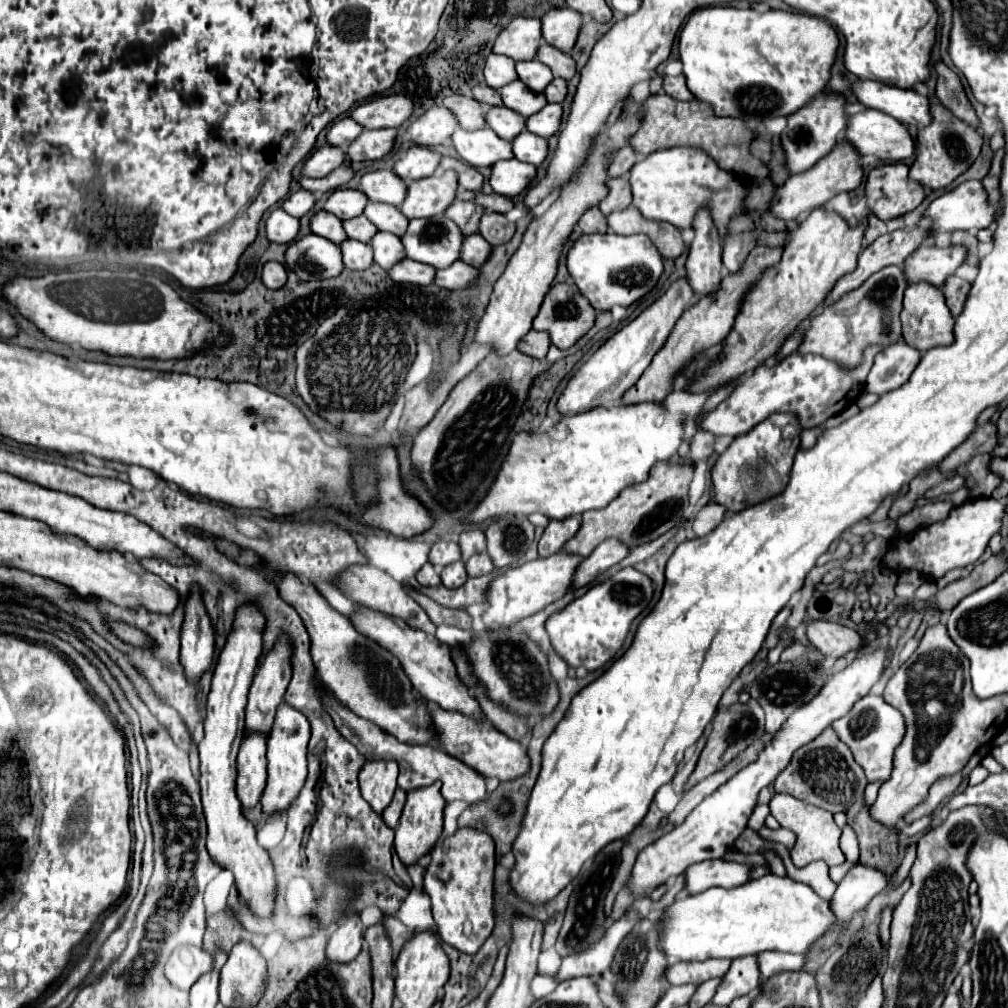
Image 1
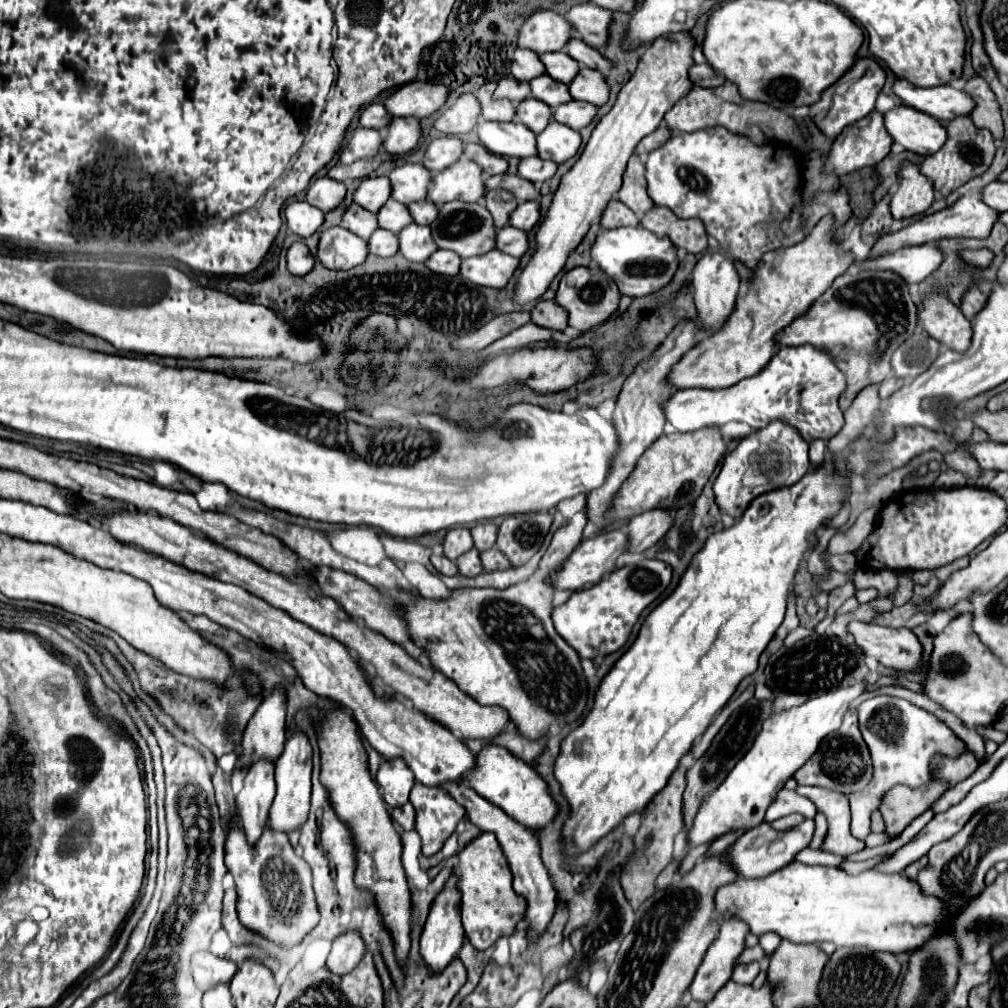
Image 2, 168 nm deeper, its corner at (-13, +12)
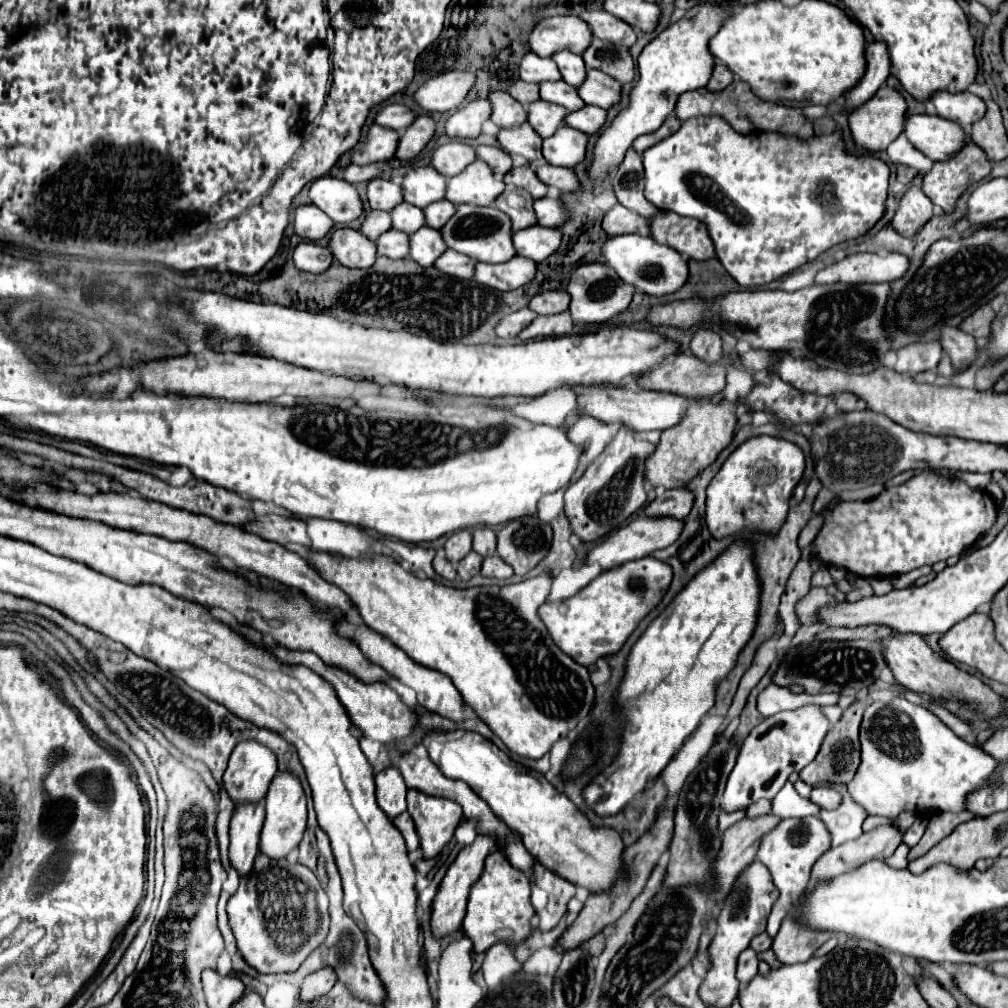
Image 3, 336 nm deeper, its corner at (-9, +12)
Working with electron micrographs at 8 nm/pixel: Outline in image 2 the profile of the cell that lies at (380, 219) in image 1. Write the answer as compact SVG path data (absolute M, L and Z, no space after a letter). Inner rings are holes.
M423 200L423 202L413 202L409 204L409 210L411 210L411 216L417 224L423 224L423 226L429 226L431 220L437 218L439 214L439 206L431 200Z

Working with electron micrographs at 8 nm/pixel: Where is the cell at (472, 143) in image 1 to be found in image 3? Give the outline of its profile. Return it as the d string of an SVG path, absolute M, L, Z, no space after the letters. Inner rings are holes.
M519 124L513 128L501 128L495 134L499 146L503 150L507 150L511 156L523 156L527 162L537 162L541 160L541 142L543 138L539 138L539 134L527 124Z

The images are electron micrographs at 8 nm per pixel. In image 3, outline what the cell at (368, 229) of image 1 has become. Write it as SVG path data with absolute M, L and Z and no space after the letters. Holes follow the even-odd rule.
M401 202L397 204L391 212L391 222L393 222L393 228L395 230L401 230L405 234L411 234L415 230L419 230L419 226L425 224L425 218L423 218L423 210L419 210L417 206L413 204L407 204L407 202Z

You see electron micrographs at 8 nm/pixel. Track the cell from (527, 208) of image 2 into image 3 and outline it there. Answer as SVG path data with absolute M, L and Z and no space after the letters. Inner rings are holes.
M539 198L533 202L533 210L537 214L537 224L539 226L549 226L549 228L557 228L567 220L567 212L561 206L559 198Z

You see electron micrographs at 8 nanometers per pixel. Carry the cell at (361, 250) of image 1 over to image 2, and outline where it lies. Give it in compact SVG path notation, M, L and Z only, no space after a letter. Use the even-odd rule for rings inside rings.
M381 228L371 236L371 240L367 244L369 244L369 252L375 256L395 256L399 252L397 234L381 230Z

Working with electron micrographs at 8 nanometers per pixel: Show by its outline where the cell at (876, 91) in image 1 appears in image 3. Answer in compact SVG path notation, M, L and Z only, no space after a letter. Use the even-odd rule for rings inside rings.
M933 92L929 96L929 104L935 110L937 116L945 120L953 120L955 124L963 126L965 130L971 128L973 122L977 122L985 114L985 102L971 94L971 92Z

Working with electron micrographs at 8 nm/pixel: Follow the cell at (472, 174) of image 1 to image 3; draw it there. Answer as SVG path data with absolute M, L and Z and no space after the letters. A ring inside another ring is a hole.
M477 146L475 154L479 160L487 162L489 168L501 178L511 170L511 156L497 146Z

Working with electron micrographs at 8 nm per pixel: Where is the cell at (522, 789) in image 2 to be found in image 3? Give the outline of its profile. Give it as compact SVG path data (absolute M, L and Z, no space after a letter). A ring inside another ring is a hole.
M467 730L433 732L423 740L423 746L445 776L467 782L521 836L525 848L537 862L547 864L547 868L589 892L605 892L619 878L619 868L623 868L619 864L623 852L621 836L611 828L593 828L579 808L541 772L517 764L491 740Z

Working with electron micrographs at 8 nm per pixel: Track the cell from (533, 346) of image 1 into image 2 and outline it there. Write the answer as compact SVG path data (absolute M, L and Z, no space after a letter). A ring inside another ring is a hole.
M539 300L531 310L531 322L551 330L565 330L567 310L559 306L555 300Z

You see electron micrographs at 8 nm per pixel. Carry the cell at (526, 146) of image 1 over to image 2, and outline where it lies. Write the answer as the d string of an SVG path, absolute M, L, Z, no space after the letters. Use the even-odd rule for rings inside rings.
M555 120L541 134L537 134L537 150L539 150L541 160L553 160L561 164L573 158L579 146L581 146L579 132Z

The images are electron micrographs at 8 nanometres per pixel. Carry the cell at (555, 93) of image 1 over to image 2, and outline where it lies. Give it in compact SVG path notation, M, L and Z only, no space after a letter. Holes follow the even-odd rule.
M581 66L575 80L569 84L573 100L585 100L597 106L603 106L609 100L609 84L599 70Z

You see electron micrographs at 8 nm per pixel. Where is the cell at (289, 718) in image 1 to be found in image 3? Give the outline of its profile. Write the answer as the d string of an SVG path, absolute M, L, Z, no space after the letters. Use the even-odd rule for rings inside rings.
M277 772L265 796L265 808L267 816L261 830L261 852L271 858L285 858L301 842L307 824L307 800L301 780L293 772Z

